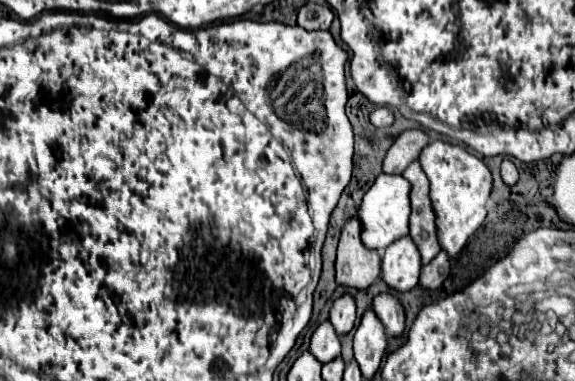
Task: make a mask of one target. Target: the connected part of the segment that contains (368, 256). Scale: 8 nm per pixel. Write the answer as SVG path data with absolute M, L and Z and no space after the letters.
M352 217L346 221L336 257L336 281L346 287L366 289L382 273L382 257L378 249L368 249L362 243L362 221Z

